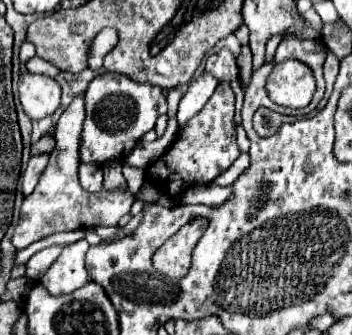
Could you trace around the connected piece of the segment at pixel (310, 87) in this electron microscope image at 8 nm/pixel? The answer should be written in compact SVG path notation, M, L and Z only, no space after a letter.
M286 60L276 64L266 82L266 90L270 98L276 104L288 108L309 104L315 87L312 70L298 60Z

